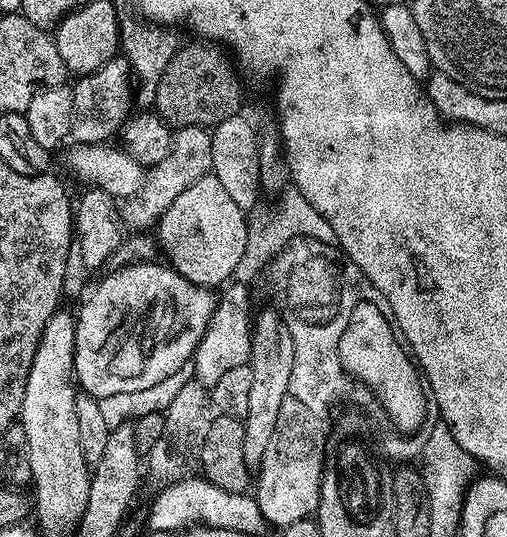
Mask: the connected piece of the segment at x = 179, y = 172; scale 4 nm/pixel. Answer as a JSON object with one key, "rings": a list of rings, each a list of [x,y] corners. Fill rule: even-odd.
{"rings":[[[180,126],[174,130],[172,148],[164,160],[145,171],[141,190],[129,199],[124,206],[124,222],[127,227],[135,231],[145,231],[148,226],[153,227],[162,217],[169,205],[186,188],[209,175],[212,171],[212,133],[204,126]]]}

